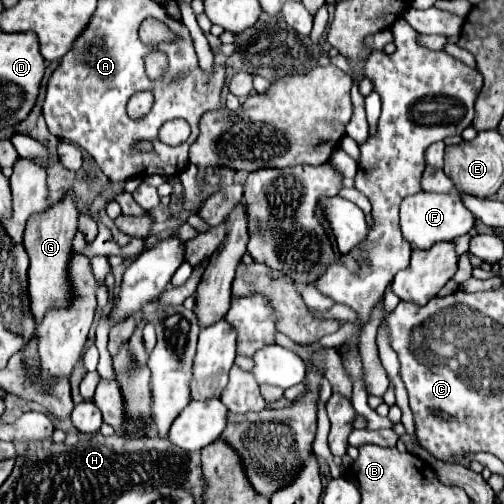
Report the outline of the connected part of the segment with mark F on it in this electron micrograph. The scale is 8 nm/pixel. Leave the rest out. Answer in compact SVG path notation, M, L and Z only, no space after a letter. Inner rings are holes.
M453 190L449 194L419 192L419 194L413 194L413 196L407 196L401 202L401 230L403 230L403 238L411 244L411 248L427 250L435 242L455 240L455 238L467 234L473 228L473 224L475 224L475 218L463 206L457 190Z

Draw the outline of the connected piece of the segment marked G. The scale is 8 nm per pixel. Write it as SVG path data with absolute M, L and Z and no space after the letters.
M67 194L61 202L53 204L45 212L39 212L37 216L33 214L27 220L23 246L31 258L29 296L31 296L31 312L37 322L41 322L41 318L45 316L49 308L67 306L71 300L71 290L69 290L69 280L67 280L67 262L71 260L71 254L73 254L71 240L77 232L77 216L79 212L73 204L73 198L71 194Z

